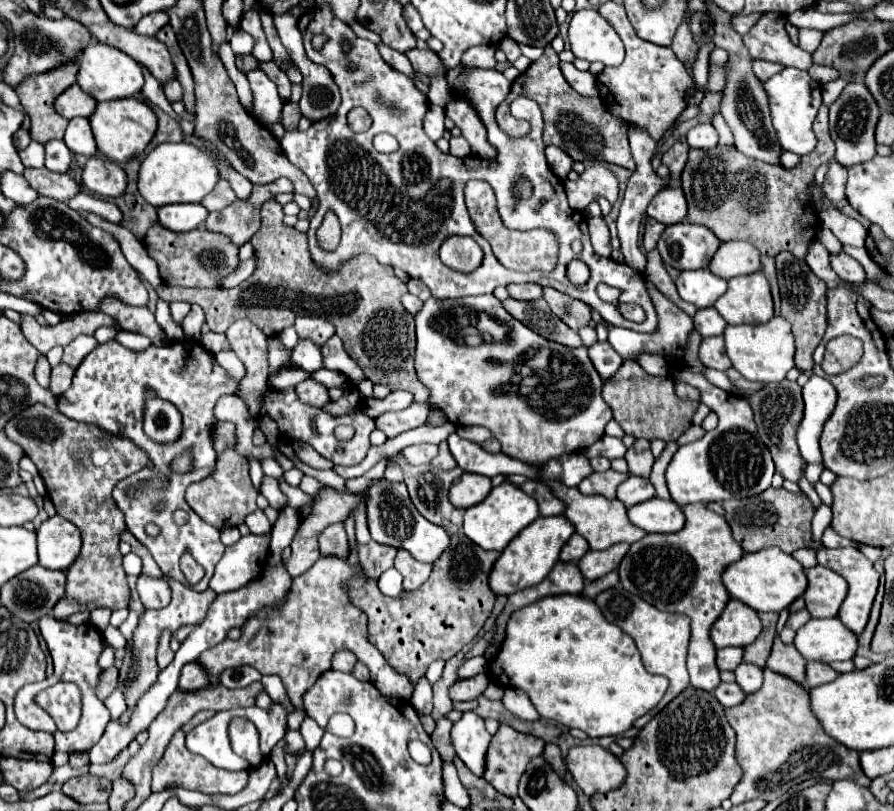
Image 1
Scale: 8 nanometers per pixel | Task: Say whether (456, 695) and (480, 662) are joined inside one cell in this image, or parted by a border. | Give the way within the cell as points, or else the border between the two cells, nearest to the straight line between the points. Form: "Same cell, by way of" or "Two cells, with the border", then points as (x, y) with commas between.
Two cells, with the border (457, 680), (469, 679), (474, 675), (477, 676), (477, 674), (485, 673)

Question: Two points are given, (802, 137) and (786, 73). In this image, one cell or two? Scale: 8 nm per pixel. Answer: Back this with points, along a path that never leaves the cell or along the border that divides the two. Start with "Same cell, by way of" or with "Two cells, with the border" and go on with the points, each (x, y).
Same cell, by way of (788, 105)

